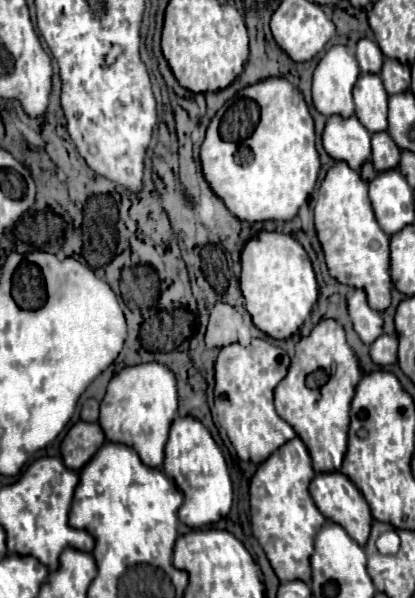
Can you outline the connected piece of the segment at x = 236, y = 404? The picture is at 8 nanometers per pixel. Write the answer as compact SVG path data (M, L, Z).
M254 340L250 346L230 344L222 348L216 358L214 414L220 426L226 430L241 461L260 464L276 448L296 436L292 426L276 414L272 404L274 388L286 376L288 366L288 354L282 348L268 344L266 340Z

